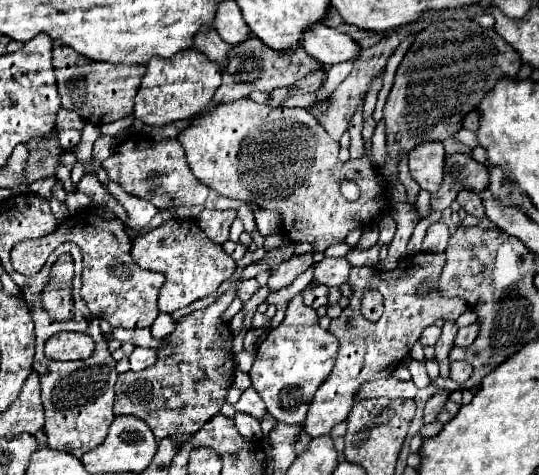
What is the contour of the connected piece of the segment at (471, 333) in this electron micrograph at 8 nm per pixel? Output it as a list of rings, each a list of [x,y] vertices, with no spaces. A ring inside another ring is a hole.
[[[479,322],[465,326],[465,328],[459,328],[457,338],[455,338],[455,346],[471,346],[473,340],[477,338],[477,334],[479,334]]]

